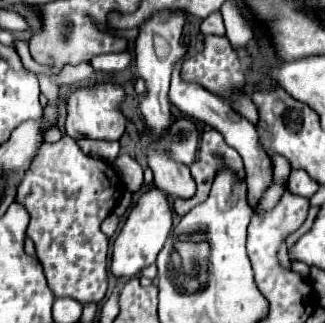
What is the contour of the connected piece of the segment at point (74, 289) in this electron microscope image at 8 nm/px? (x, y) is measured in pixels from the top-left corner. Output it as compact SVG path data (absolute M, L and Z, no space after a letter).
M63 136L57 144L43 144L31 170L17 190L17 202L27 208L31 222L27 228L27 236L35 244L35 252L39 262L45 268L45 278L51 292L57 298L73 298L79 304L99 304L109 286L109 270L107 270L107 250L109 238L101 232L101 222L113 212L119 192L123 192L121 182L111 182L105 174L107 164L103 160L89 158L81 152L77 142L69 136Z

